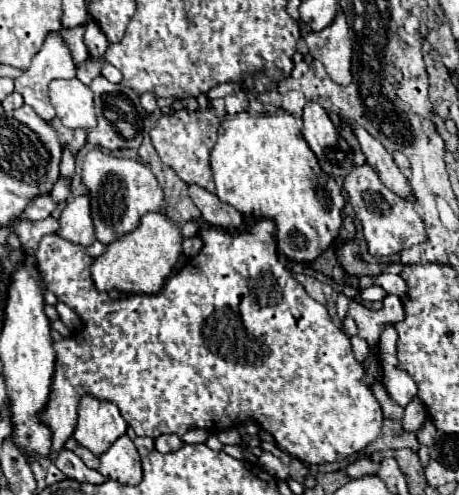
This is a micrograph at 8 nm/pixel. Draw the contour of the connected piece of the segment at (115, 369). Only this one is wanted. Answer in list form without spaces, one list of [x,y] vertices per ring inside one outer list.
[[[266,217],[250,221],[240,231],[238,229],[226,231],[226,229],[220,229],[220,227],[206,225],[206,227],[200,229],[200,239],[204,243],[202,251],[184,269],[180,269],[172,279],[168,279],[160,293],[156,293],[156,295],[146,295],[146,293],[144,295],[128,295],[128,297],[116,299],[116,301],[112,301],[108,297],[108,293],[96,291],[92,277],[90,277],[92,257],[86,255],[86,247],[74,245],[74,243],[62,239],[62,237],[58,237],[56,233],[46,235],[40,241],[38,251],[36,251],[36,259],[38,259],[38,267],[42,271],[46,289],[52,291],[58,297],[58,301],[66,303],[80,319],[86,321],[80,331],[72,333],[76,337],[68,337],[64,341],[54,343],[56,371],[54,371],[54,379],[52,379],[52,391],[50,391],[46,407],[40,411],[40,421],[52,431],[52,447],[50,447],[50,453],[46,455],[46,459],[54,461],[56,455],[60,453],[60,449],[64,449],[64,443],[72,437],[74,425],[76,425],[78,401],[80,401],[82,395],[88,395],[88,393],[94,393],[96,399],[110,399],[112,403],[116,403],[120,407],[122,417],[136,431],[136,435],[146,435],[146,437],[152,437],[152,439],[156,439],[158,435],[164,435],[164,433],[174,433],[174,435],[182,437],[192,427],[206,429],[208,433],[218,433],[222,429],[230,429],[230,427],[236,427],[236,425],[252,419],[276,439],[276,445],[280,449],[284,449],[286,453],[290,453],[292,457],[300,459],[306,465],[322,465],[322,463],[346,459],[352,453],[362,451],[366,445],[370,445],[380,435],[382,421],[384,421],[382,409],[380,409],[380,403],[376,401],[376,397],[372,395],[372,391],[362,381],[364,365],[360,361],[356,361],[352,345],[350,345],[350,337],[338,325],[334,325],[328,309],[324,305],[320,305],[318,301],[314,301],[306,293],[306,289],[292,277],[292,273],[278,261],[274,229],[276,229],[274,223]]]

